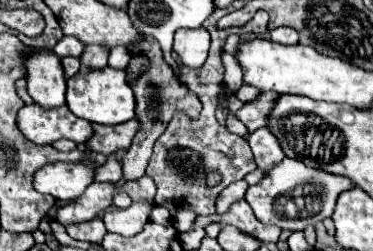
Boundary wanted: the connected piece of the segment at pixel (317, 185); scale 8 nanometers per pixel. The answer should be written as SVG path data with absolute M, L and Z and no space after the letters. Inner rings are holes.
M284 159L272 171L268 171L268 175L264 175L264 179L260 183L248 187L246 201L252 207L252 211L260 223L276 225L284 231L302 231L306 225L316 225L316 223L324 221L326 217L330 217L334 213L336 197L340 195L340 191L346 191L350 187L352 187L352 181L346 177L332 175L332 173L326 173L320 169L310 169L298 159ZM296 187L298 187L298 217L290 219L284 213L284 203L288 197L292 197Z

